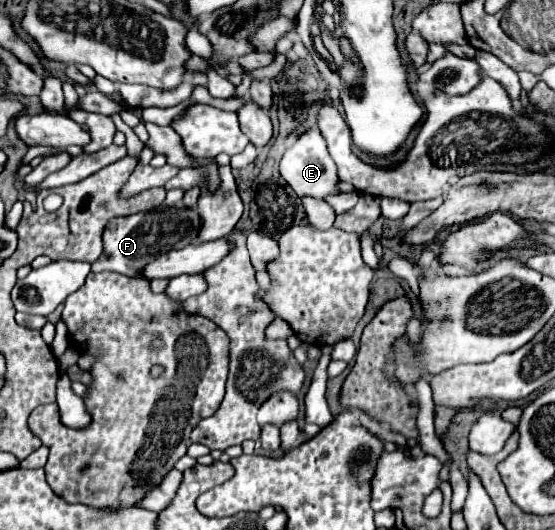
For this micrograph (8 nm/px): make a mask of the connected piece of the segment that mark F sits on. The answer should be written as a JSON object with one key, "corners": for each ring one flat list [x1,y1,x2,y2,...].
{"corners":[[158,206,150,212,138,212,132,216,120,216,112,218,102,234,104,240,104,252,102,256,92,264,92,272,120,272,120,274,130,274,130,276,140,276,142,270,160,254,170,252,172,248,182,248,188,246,196,240,198,236,198,212,196,208,184,208,184,206]]}

